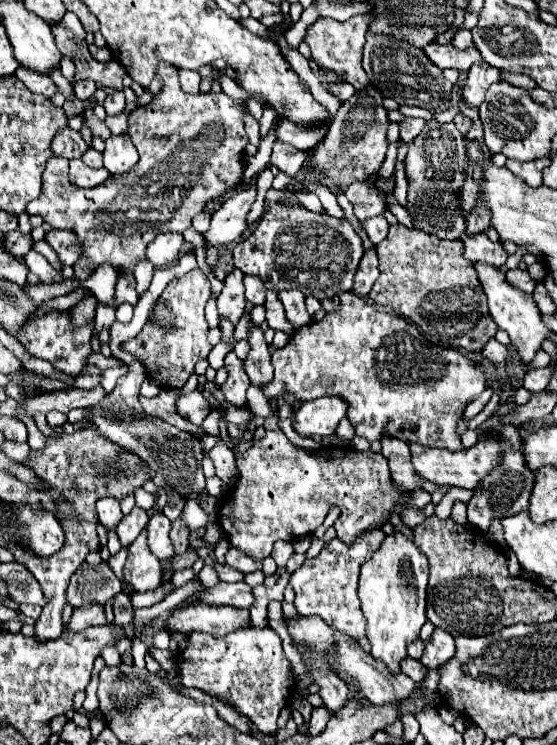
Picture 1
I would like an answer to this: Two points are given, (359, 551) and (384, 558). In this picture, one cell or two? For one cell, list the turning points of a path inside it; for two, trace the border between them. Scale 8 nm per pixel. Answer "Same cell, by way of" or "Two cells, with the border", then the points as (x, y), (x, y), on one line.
Two cells, with the border (368, 636), (367, 631), (365, 631), (366, 623), (361, 611), (361, 602), (357, 591), (360, 568), (365, 561), (370, 560), (380, 549), (387, 535)

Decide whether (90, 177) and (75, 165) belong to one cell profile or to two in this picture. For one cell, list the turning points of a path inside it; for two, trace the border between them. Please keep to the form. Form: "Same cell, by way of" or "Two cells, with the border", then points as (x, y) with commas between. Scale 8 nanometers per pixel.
Same cell, by way of (82, 172)

